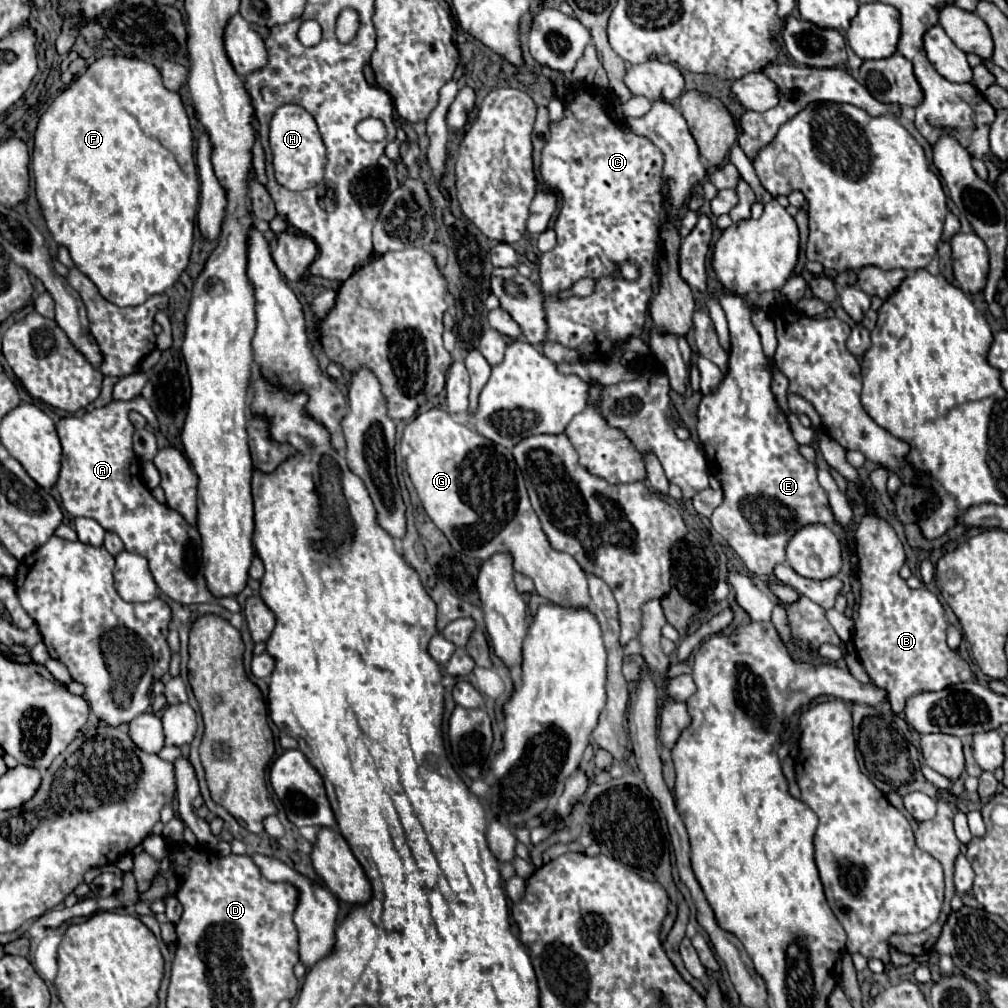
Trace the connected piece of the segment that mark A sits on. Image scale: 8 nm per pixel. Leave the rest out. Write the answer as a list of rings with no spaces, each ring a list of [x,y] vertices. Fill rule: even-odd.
[[[137,396],[131,401],[111,401],[109,405],[101,409],[93,409],[91,413],[85,413],[83,417],[63,417],[57,423],[57,435],[61,439],[63,447],[63,461],[61,461],[61,473],[57,479],[57,491],[61,495],[63,507],[73,515],[73,517],[91,517],[103,525],[105,531],[113,531],[121,537],[125,549],[129,553],[143,555],[149,561],[149,569],[153,573],[153,579],[157,587],[171,597],[177,603],[189,605],[189,603],[219,603],[227,607],[227,597],[215,597],[205,581],[203,575],[203,561],[201,561],[201,539],[197,527],[191,527],[183,515],[173,511],[167,505],[161,505],[151,491],[145,487],[141,481],[141,469],[139,469],[139,459],[133,453],[133,431],[131,431],[131,421],[127,413],[133,409],[142,414],[149,425],[158,429],[157,417],[149,403],[141,396]]]

